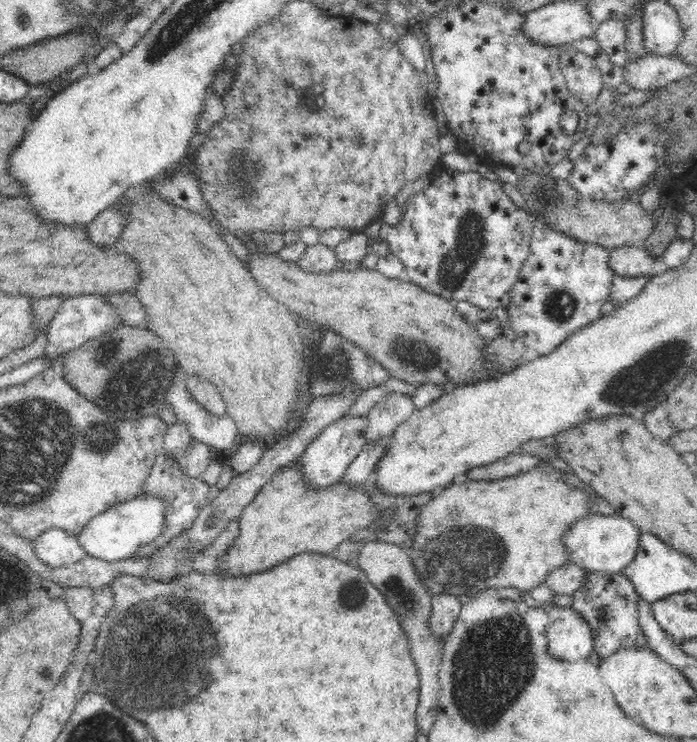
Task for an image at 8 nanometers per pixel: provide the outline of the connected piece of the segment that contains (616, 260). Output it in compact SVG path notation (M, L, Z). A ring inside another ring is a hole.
M622 246L610 251L610 269L614 275L628 278L649 276L655 266L654 257L648 255L646 248Z

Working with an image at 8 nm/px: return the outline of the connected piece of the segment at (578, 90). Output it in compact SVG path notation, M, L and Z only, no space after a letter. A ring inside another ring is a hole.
M573 47L560 55L559 63L570 93L586 106L596 102L604 84L600 70L596 70L595 59L584 56L584 53Z

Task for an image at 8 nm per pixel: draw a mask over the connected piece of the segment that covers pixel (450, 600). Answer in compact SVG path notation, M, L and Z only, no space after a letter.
M445 591L433 593L430 630L441 642L445 642L445 639L449 636L460 611L461 601L458 596L448 594Z

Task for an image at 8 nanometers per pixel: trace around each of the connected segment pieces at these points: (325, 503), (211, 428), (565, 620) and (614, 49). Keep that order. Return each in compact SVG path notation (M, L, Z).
M299 461L279 470L268 484L249 502L239 518L239 535L228 547L227 553L216 562L215 568L222 576L248 576L254 572L264 572L274 568L278 562L284 562L295 554L312 552L323 555L338 549L344 541L356 534L361 528L383 520L381 510L376 509L367 492L361 486L348 486L340 480L326 488L310 488L299 469Z
M178 366L174 384L168 389L168 405L171 407L173 414L175 414L177 422L186 427L186 430L191 434L194 441L204 442L204 444L208 445L215 459L220 460L224 456L229 457L242 441L242 437L240 437L239 430L237 429L237 424L231 416L227 414L224 416L215 416L204 409L200 403L196 402L196 399L192 397L192 393L187 389L188 376L189 374Z
M553 606L548 611L548 653L568 661L588 659L594 648L592 629L572 607Z
M610 19L599 24L595 30L594 38L608 55L608 58L616 65L623 67L630 62L628 49L626 48L626 30L622 19Z

